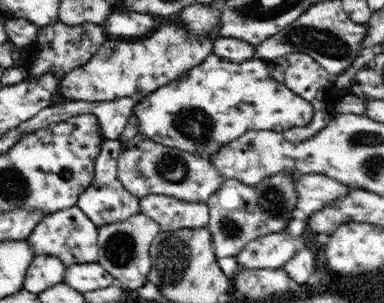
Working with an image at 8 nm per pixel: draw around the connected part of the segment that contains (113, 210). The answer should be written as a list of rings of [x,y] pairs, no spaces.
[[[105,139],[101,144],[101,151],[95,157],[93,167],[93,183],[85,191],[77,195],[75,206],[96,225],[99,229],[103,226],[121,223],[133,215],[139,214],[140,199],[127,192],[123,184],[117,178],[118,159],[121,151],[121,144],[114,139]]]

